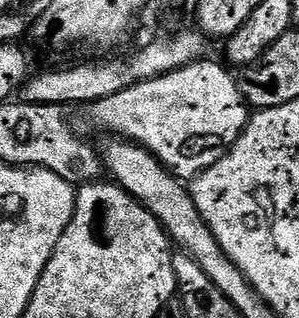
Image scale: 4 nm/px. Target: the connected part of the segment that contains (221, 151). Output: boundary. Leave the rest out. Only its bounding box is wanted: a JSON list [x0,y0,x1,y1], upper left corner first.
[88,60,252,177]

